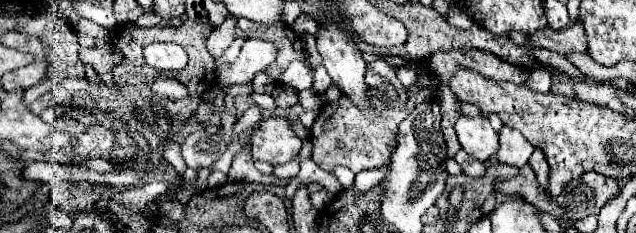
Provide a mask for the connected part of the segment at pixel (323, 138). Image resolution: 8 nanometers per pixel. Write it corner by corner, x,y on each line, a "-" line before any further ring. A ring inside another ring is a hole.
423,72
418,74
416,83
406,88
408,102
405,106
401,106
396,95
389,97
388,102
384,102
382,95
376,92
371,106
375,108
372,116
363,116
359,110
355,110
355,106
351,104
351,100
345,100
345,96
341,96
335,102
323,104
321,112
311,128
311,144
313,144
313,160
315,164
343,164
347,168
351,168
355,174
363,172
363,170
375,170
387,164
387,160
391,158
391,152
395,150
395,138
397,138
397,128
406,116
413,111
413,108
419,103
434,100
437,94
439,82
429,74
-
337,140
341,140
345,144
343,150
337,150

